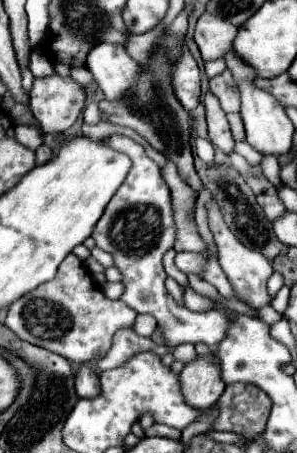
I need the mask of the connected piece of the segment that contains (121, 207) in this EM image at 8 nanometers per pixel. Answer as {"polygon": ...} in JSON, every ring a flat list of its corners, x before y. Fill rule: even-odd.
{"polygon":[[111,135,107,139,107,145,119,153,125,153,133,161,133,167,125,183,117,189,113,199,107,203,91,235,97,247,113,255,115,267,123,275,125,293,121,295,121,301,137,313,153,315,159,327,163,329,165,341,171,347,181,343,195,345,199,341,207,343,209,347,217,347,217,343,225,339,227,329,233,323,231,317,219,309,211,309,207,313,191,313,187,307,177,305,165,289,167,273,163,269,163,255,173,247,177,233,173,227,173,205,169,203,169,187,165,187,159,167,155,165,155,161,151,161,145,155,143,147,129,137]]}

